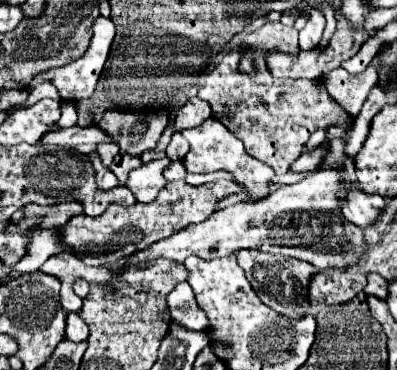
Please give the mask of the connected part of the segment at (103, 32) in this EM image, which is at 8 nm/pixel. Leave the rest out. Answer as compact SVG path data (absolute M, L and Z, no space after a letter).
M98 16L96 22L94 22L94 26L92 26L92 30L94 30L94 36L92 36L92 40L90 40L90 46L88 46L86 54L84 54L84 58L78 58L76 62L72 62L72 64L68 64L68 66L52 68L52 70L40 74L32 84L26 87L26 90L30 93L36 88L36 84L40 84L40 82L44 82L44 80L50 80L50 82L58 88L58 92L60 92L63 101L74 102L84 98L90 98L92 92L94 92L94 88L96 88L96 84L98 84L100 72L102 72L102 68L104 68L104 62L106 62L106 58L108 58L110 44L112 44L112 40L114 40L114 24L112 24L110 18Z

